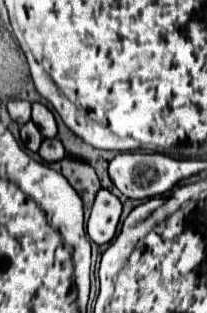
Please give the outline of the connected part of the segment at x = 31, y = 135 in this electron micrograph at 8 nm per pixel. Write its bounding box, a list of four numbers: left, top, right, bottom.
[21,122,43,152]

